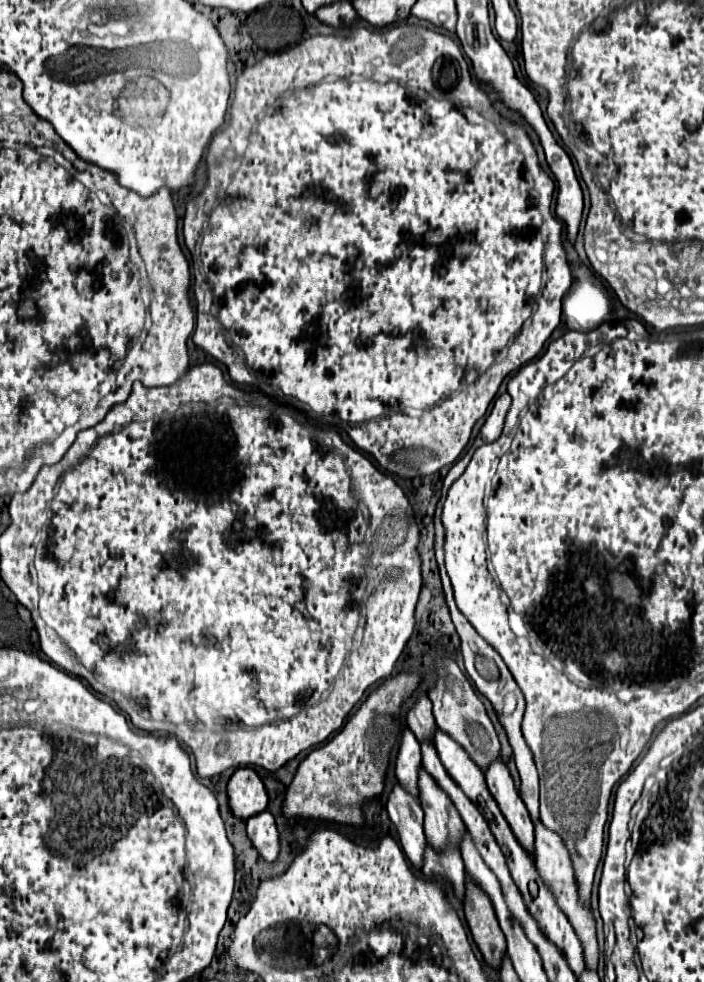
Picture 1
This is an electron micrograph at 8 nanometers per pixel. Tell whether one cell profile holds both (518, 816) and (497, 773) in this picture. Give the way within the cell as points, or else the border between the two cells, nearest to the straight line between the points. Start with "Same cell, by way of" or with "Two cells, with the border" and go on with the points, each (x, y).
Same cell, by way of (505, 795)

